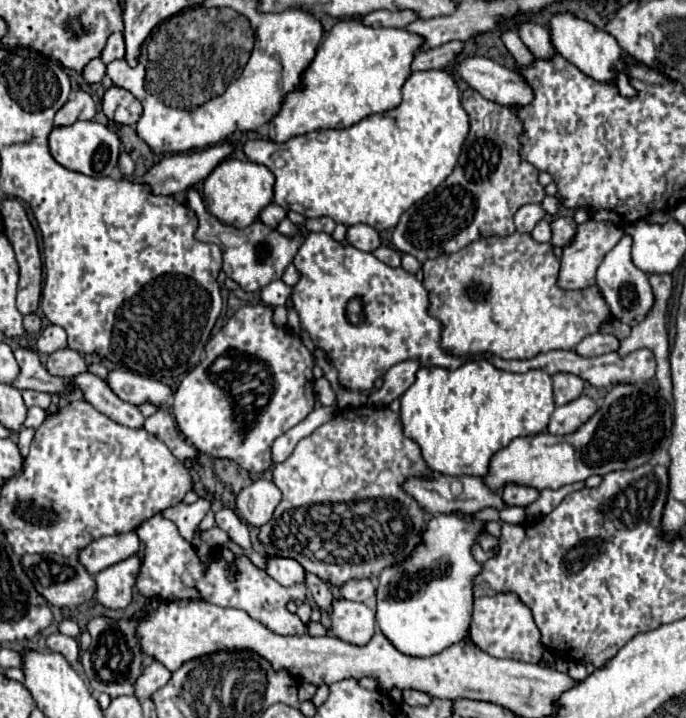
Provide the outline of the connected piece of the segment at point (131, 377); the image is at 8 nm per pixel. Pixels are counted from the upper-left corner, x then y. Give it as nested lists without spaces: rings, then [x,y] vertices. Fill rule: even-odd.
[[[122,368],[110,370],[106,376],[106,382],[118,398],[122,398],[124,402],[136,404],[136,406],[140,406],[142,402],[152,402],[156,406],[162,406],[172,396],[172,390],[166,384],[142,378]]]

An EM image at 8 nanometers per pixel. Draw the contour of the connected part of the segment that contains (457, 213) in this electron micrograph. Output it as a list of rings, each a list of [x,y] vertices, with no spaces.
[[[472,88],[462,92],[462,106],[470,116],[470,134],[454,172],[432,194],[408,208],[392,234],[396,250],[412,254],[420,262],[462,250],[480,238],[514,234],[516,210],[524,204],[540,204],[546,196],[544,186],[538,182],[540,170],[520,154],[520,118],[510,108],[482,98]]]

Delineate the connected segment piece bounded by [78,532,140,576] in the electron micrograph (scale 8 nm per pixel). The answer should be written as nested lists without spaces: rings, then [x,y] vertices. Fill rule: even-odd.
[[[126,532],[126,534],[112,534],[112,536],[102,536],[98,540],[92,540],[88,546],[84,546],[78,552],[80,564],[96,576],[104,568],[126,560],[128,556],[134,556],[140,548],[140,540],[136,532]]]

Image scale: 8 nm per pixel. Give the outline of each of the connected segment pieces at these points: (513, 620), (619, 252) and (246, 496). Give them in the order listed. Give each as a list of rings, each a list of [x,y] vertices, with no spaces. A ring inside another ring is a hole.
[[[496,594],[474,600],[472,624],[470,624],[470,640],[490,656],[496,658],[512,658],[520,662],[540,662],[542,644],[540,632],[532,620],[530,610],[520,602],[516,594]]]
[[[624,234],[620,238],[620,242],[606,254],[606,258],[602,260],[602,264],[598,266],[598,276],[596,276],[596,284],[598,288],[602,290],[602,296],[604,300],[608,302],[610,306],[610,312],[616,320],[624,322],[624,324],[638,324],[646,312],[652,308],[654,304],[654,296],[652,296],[652,288],[648,284],[648,274],[638,270],[634,264],[632,264],[632,236]]]
[[[256,480],[236,494],[238,516],[250,526],[262,526],[272,518],[282,494],[268,480]]]

